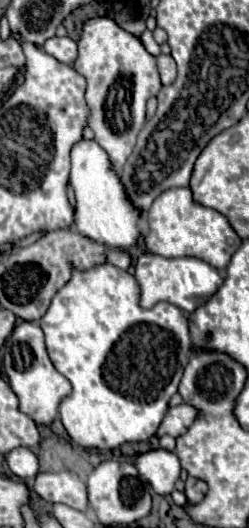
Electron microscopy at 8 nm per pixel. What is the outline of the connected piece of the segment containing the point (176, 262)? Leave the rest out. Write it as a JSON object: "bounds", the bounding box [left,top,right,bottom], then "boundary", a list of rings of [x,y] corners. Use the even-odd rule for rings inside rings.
{"bounds":[136,254,222,312],"boundary":[[[142,254],[136,260],[136,280],[140,284],[140,306],[152,308],[158,302],[168,302],[180,310],[194,312],[194,308],[206,304],[214,292],[222,286],[222,272],[198,258],[164,258],[158,254]]]}

